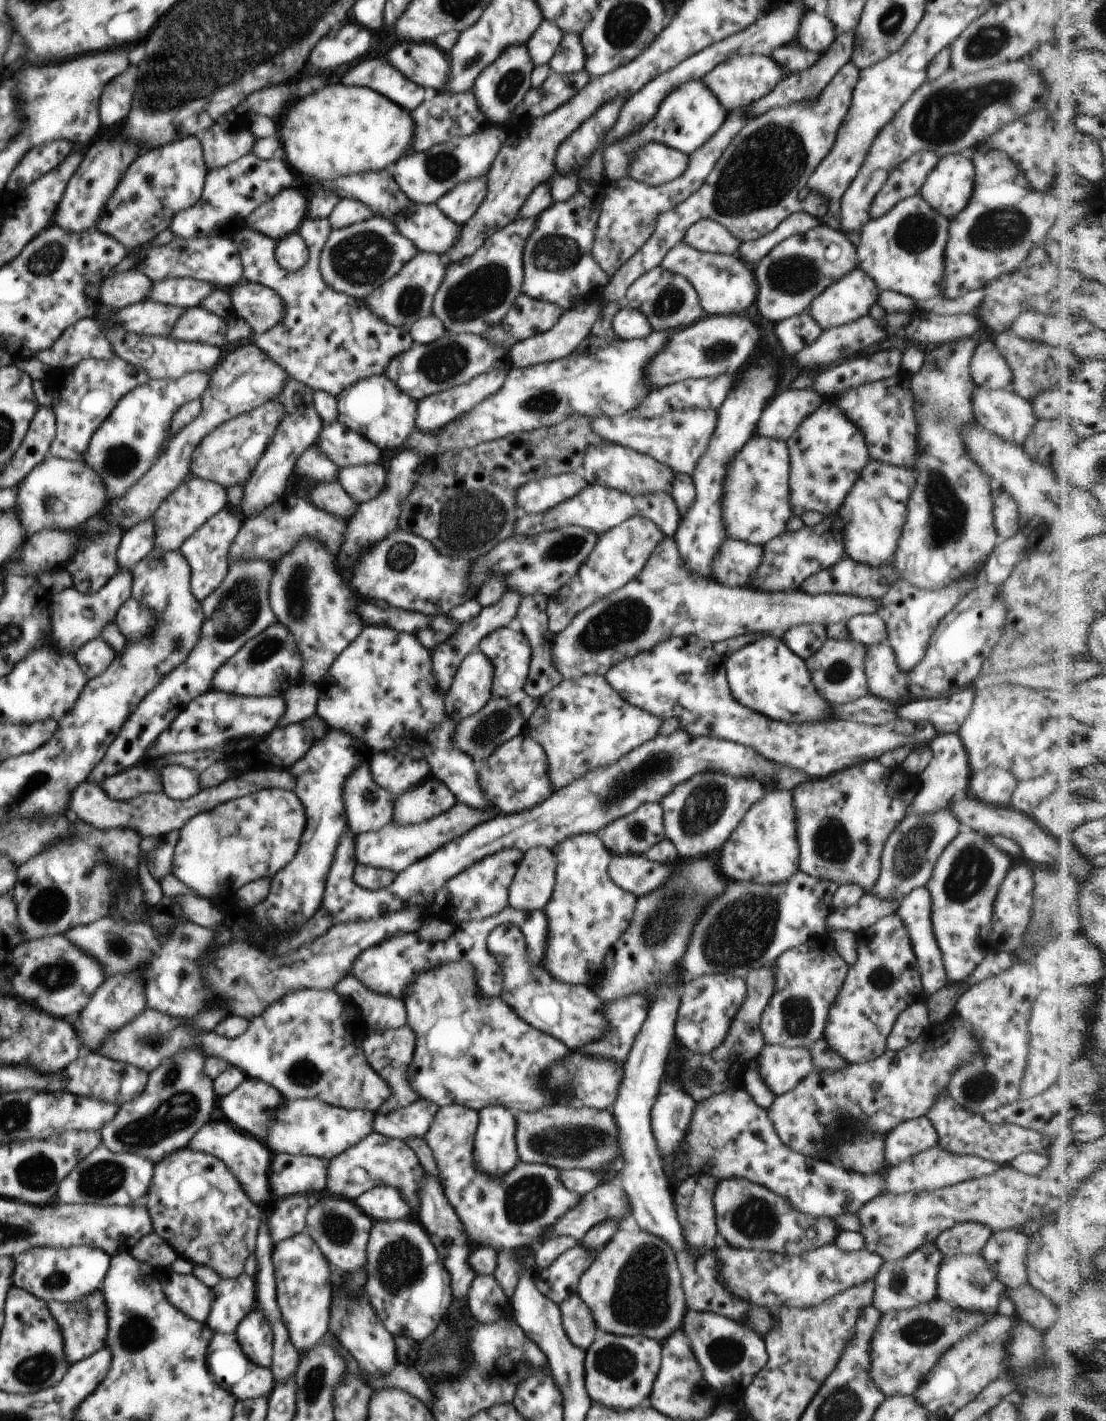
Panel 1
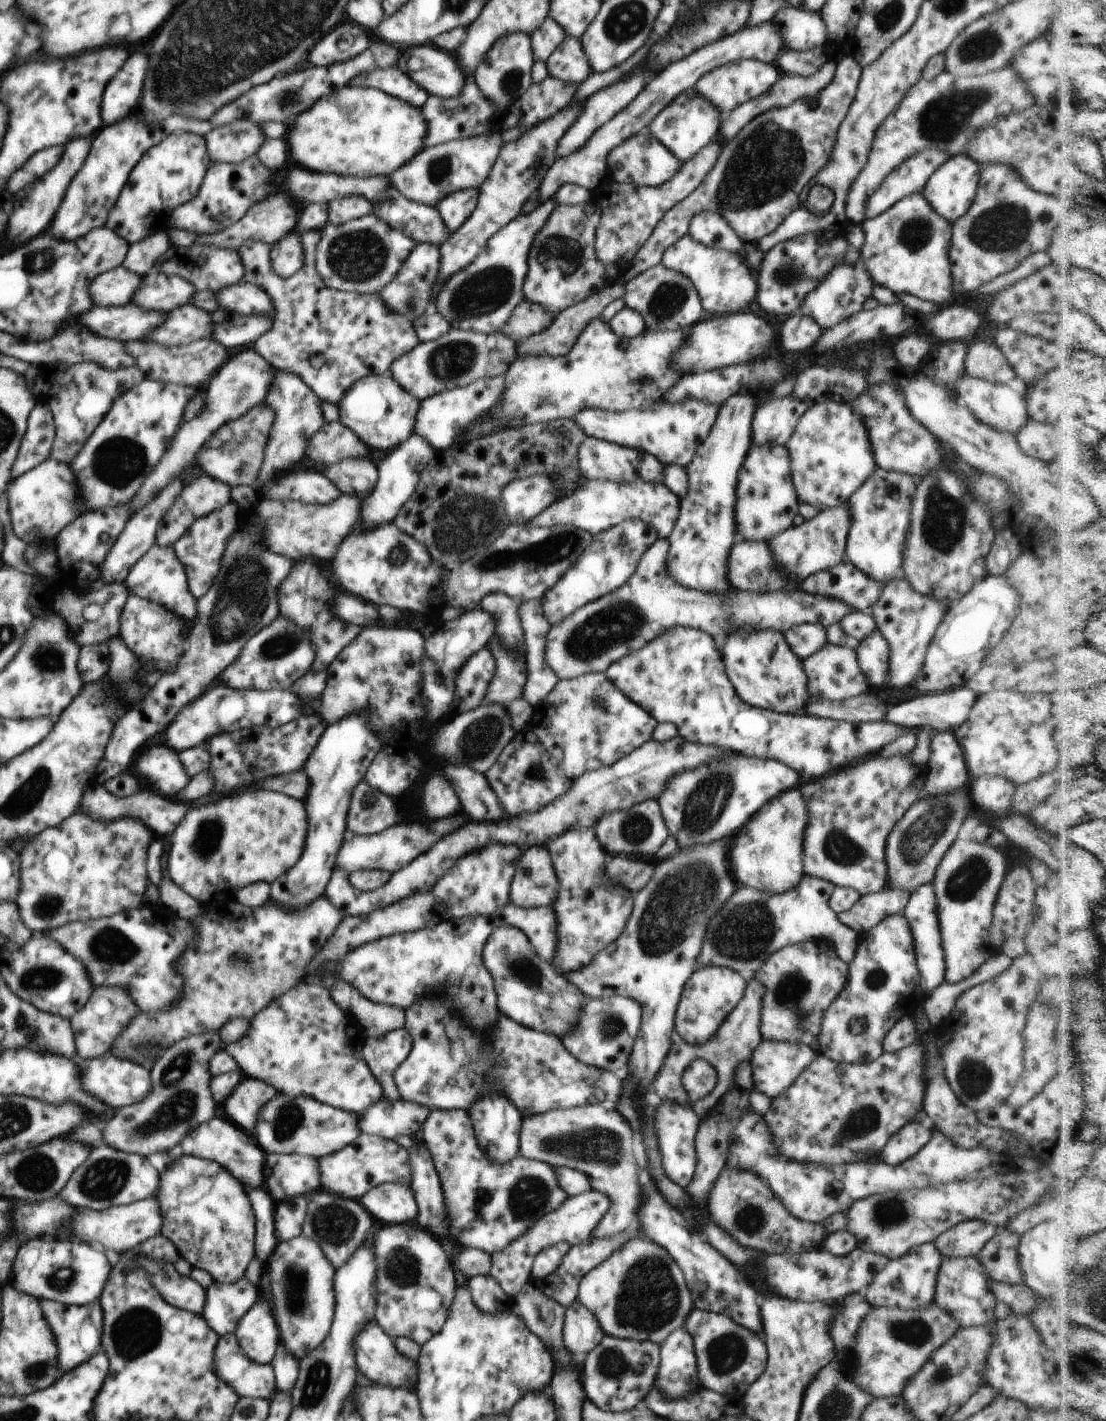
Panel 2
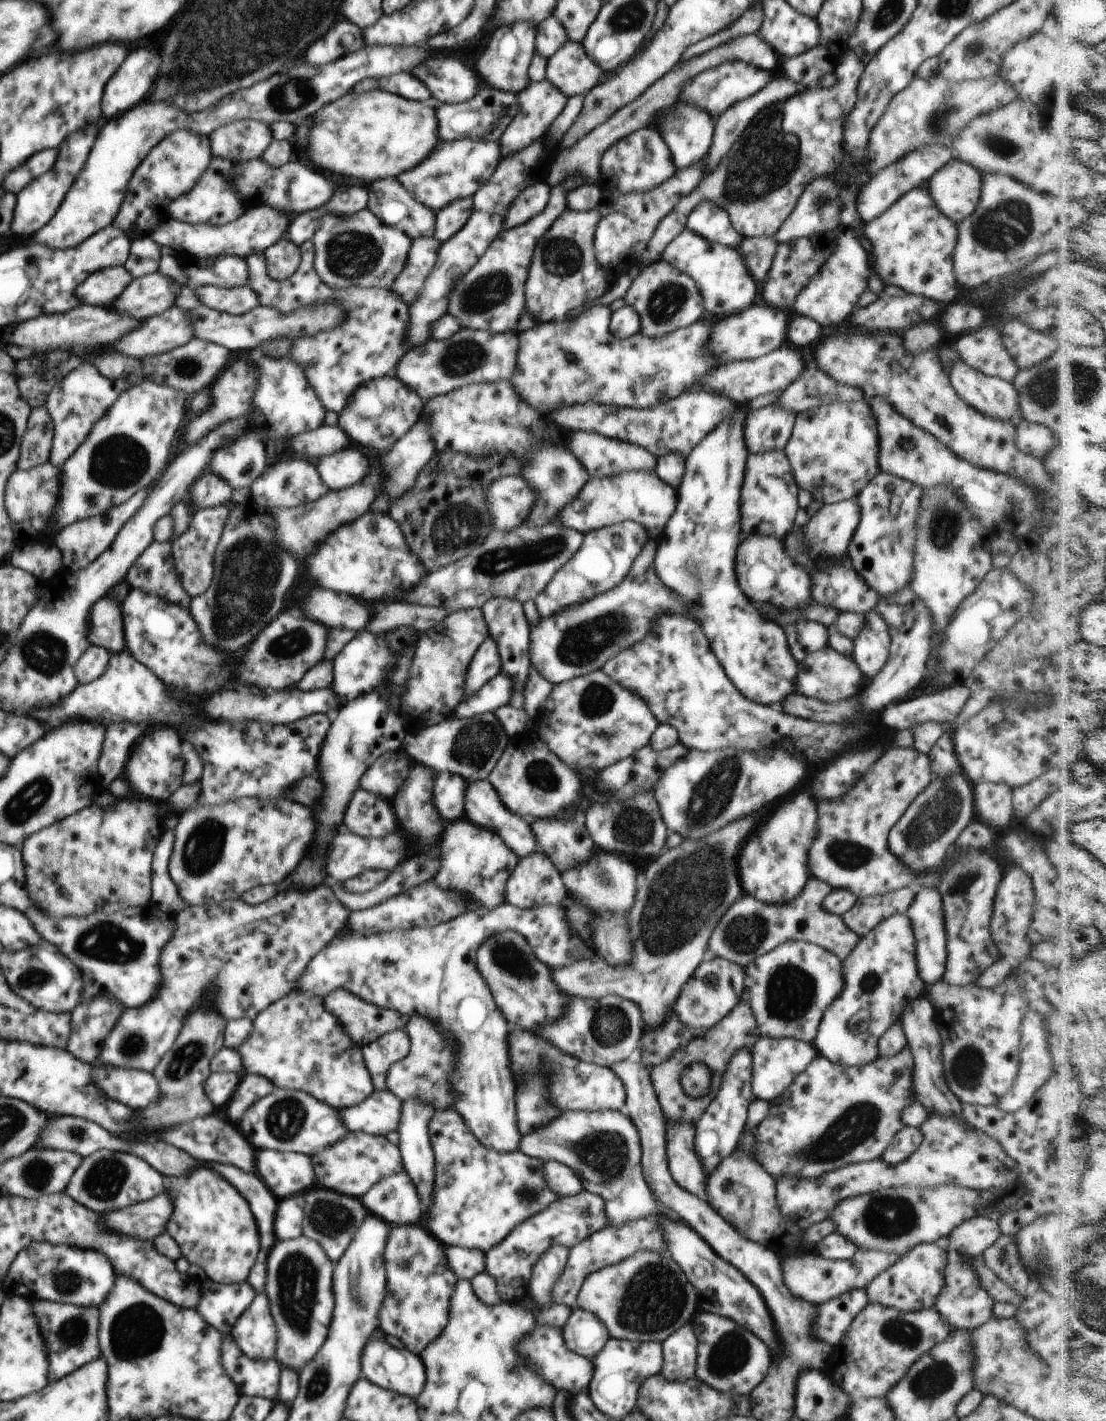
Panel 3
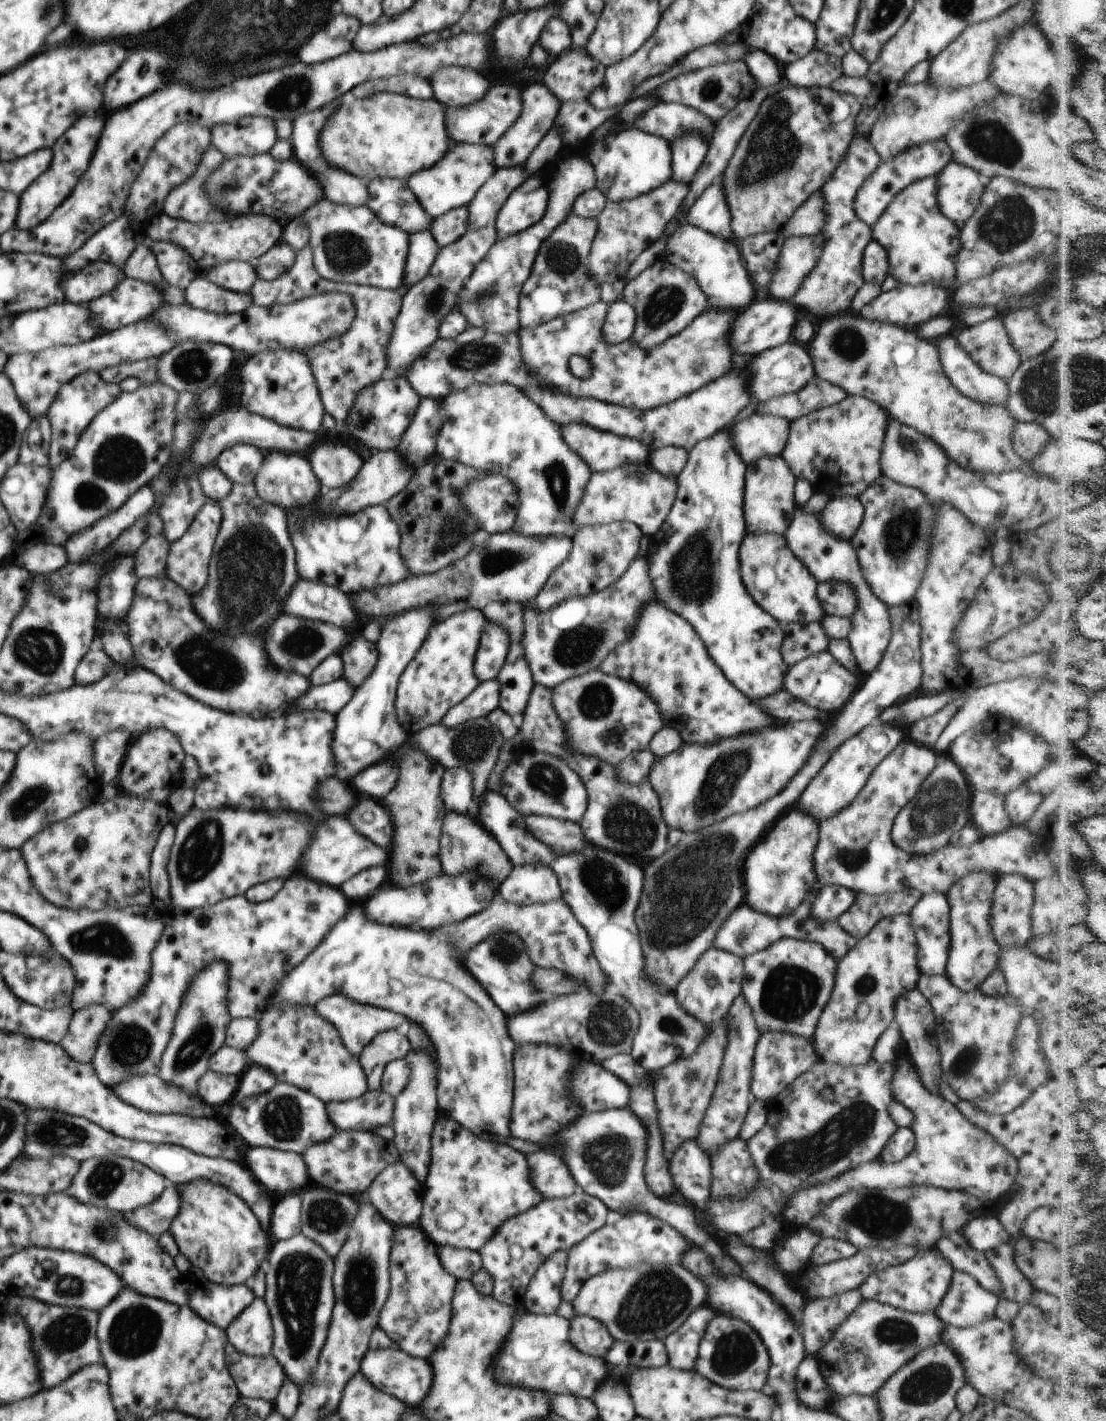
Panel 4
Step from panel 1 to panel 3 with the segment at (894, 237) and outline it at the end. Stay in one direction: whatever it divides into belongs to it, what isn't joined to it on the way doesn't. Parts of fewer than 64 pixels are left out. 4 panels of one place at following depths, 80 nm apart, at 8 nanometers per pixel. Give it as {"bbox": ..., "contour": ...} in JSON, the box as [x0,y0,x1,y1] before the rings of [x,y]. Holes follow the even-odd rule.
{"bbox":[863,185,958,304],"contour":[[[926,185],[903,194],[873,221],[863,222],[863,234],[872,245],[873,272],[885,285],[899,286],[906,293],[942,304],[958,296],[952,262],[957,226],[936,208]]]}

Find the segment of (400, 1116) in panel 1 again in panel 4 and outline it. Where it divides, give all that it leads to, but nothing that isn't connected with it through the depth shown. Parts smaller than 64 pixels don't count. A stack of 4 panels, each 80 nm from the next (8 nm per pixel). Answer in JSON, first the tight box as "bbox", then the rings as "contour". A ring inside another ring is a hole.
{"bbox":[326,1088,395,1131],"contour":[[[380,1088],[354,1100],[328,1103],[326,1110],[340,1131],[374,1131],[392,1122],[394,1105],[395,1098]]]}

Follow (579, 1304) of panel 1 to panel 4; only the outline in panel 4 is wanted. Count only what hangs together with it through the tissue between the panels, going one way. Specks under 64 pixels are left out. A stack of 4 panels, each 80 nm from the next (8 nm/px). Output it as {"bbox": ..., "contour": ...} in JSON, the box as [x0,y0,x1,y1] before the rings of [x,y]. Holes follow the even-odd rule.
{"bbox":[569,1315,615,1357],"contour":[[[575,1315],[570,1320],[569,1339],[580,1351],[603,1357],[615,1341],[603,1322],[588,1315]]]}

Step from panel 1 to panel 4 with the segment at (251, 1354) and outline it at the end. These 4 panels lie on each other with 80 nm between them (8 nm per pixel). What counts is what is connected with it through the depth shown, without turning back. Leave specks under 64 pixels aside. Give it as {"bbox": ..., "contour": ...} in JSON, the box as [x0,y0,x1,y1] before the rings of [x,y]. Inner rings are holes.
{"bbox":[226,1297,274,1357],"contour":[[[255,1297],[226,1328],[230,1344],[241,1353],[265,1357],[271,1353],[274,1340],[273,1324],[265,1297]]]}

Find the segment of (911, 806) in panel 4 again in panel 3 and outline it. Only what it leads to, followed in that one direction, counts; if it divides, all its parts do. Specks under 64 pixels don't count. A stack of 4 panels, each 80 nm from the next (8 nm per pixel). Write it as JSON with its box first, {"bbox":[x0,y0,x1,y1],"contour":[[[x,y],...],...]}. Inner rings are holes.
{"bbox":[888,774,975,873],"contour":[[[963,774],[952,775],[950,780],[931,782],[910,803],[900,820],[890,829],[888,837],[889,849],[914,873],[938,867],[956,844],[964,826],[975,818],[973,785]]]}

